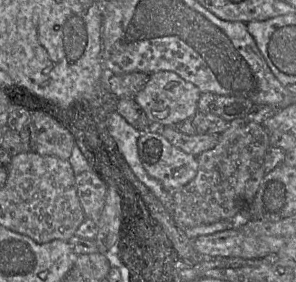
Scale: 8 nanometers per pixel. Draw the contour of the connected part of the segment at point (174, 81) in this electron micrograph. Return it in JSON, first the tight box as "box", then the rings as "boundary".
{"box":[134,71,201,126],"boundary":[[[159,71],[149,75],[145,86],[135,95],[134,100],[143,109],[150,123],[174,126],[185,119],[194,117],[198,112],[197,104],[201,94],[196,85],[184,80],[177,73]]]}

